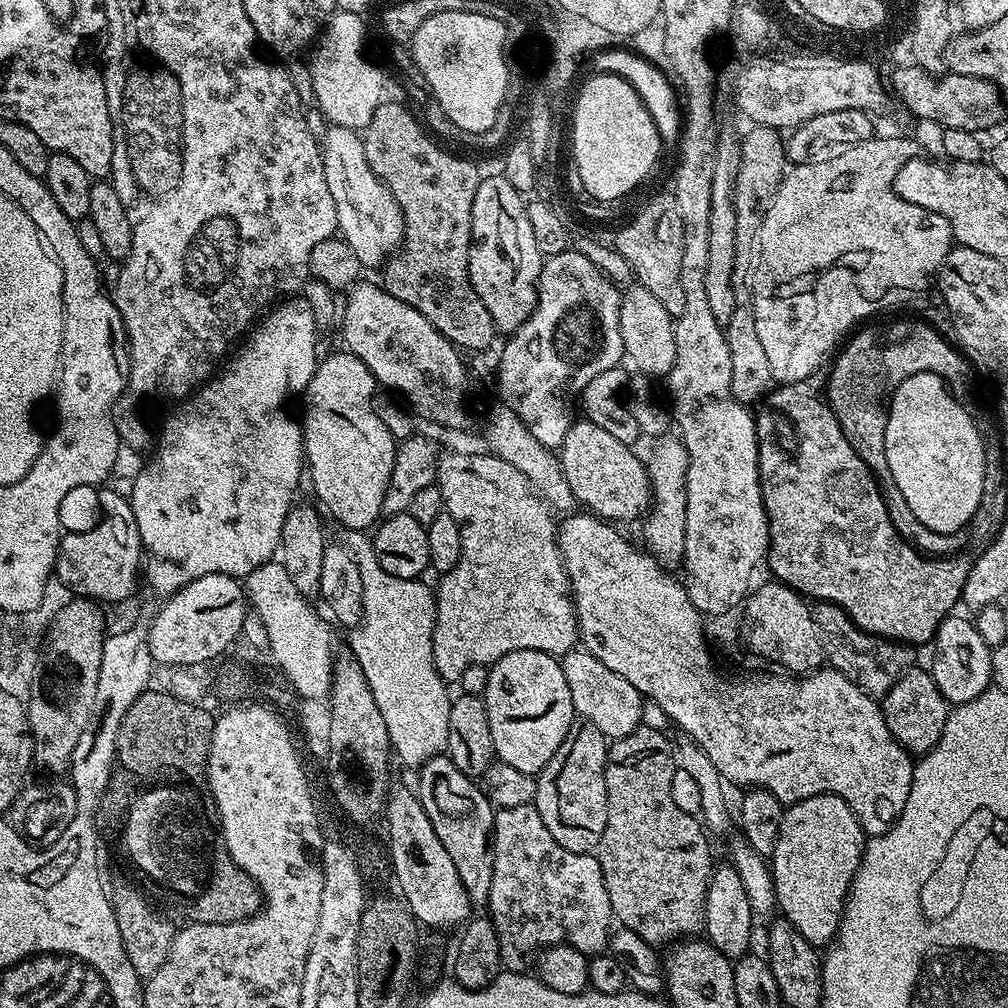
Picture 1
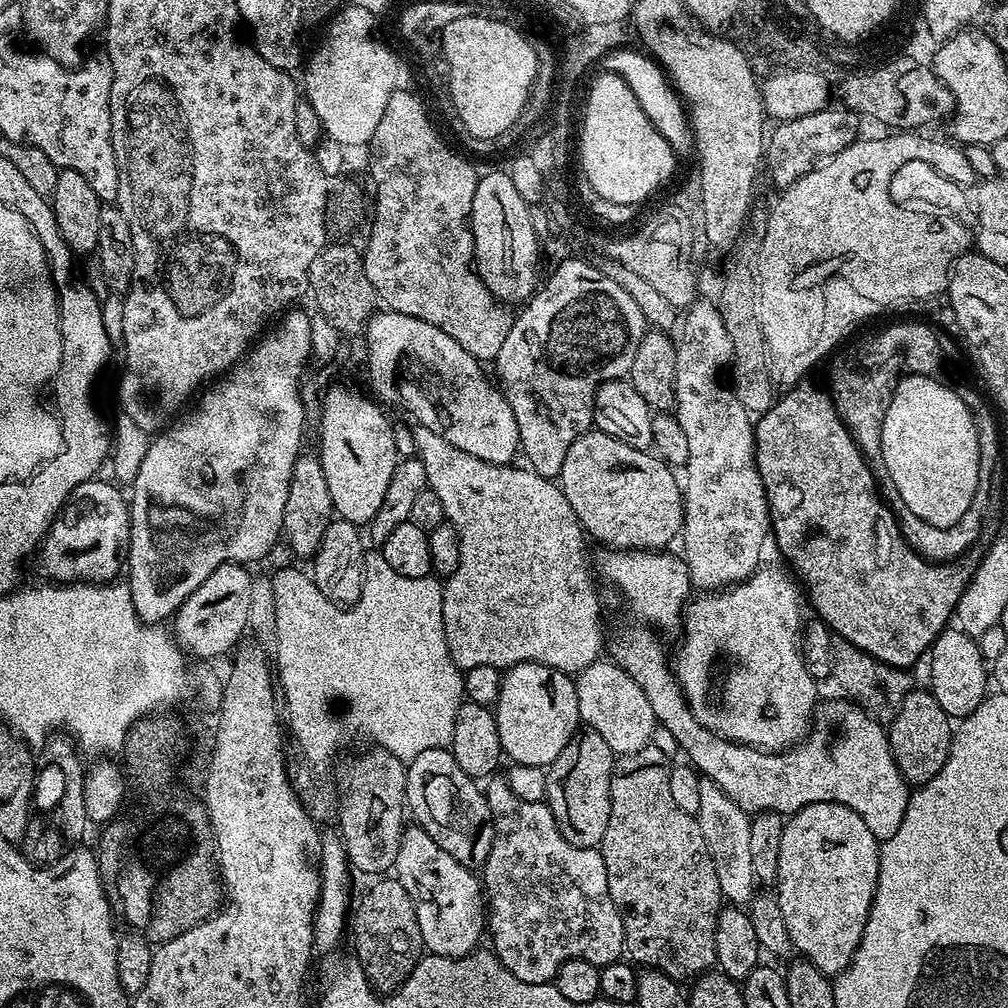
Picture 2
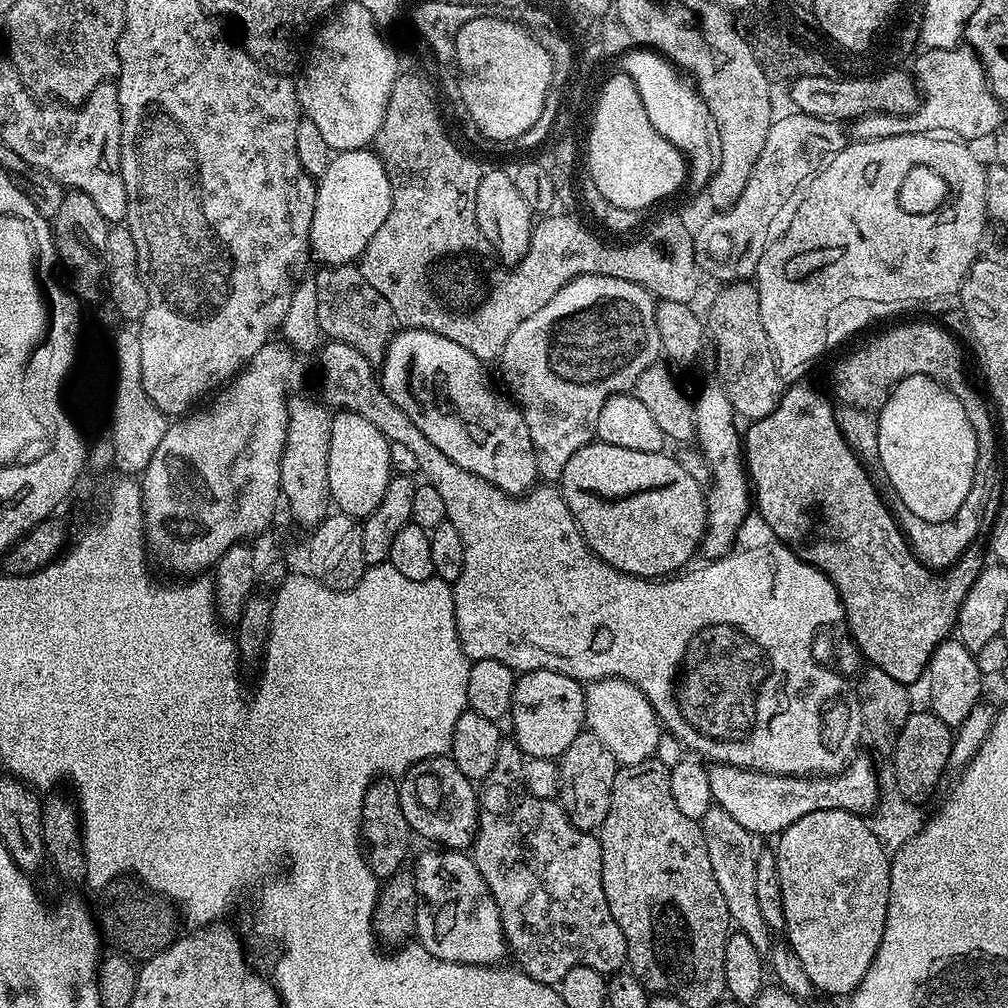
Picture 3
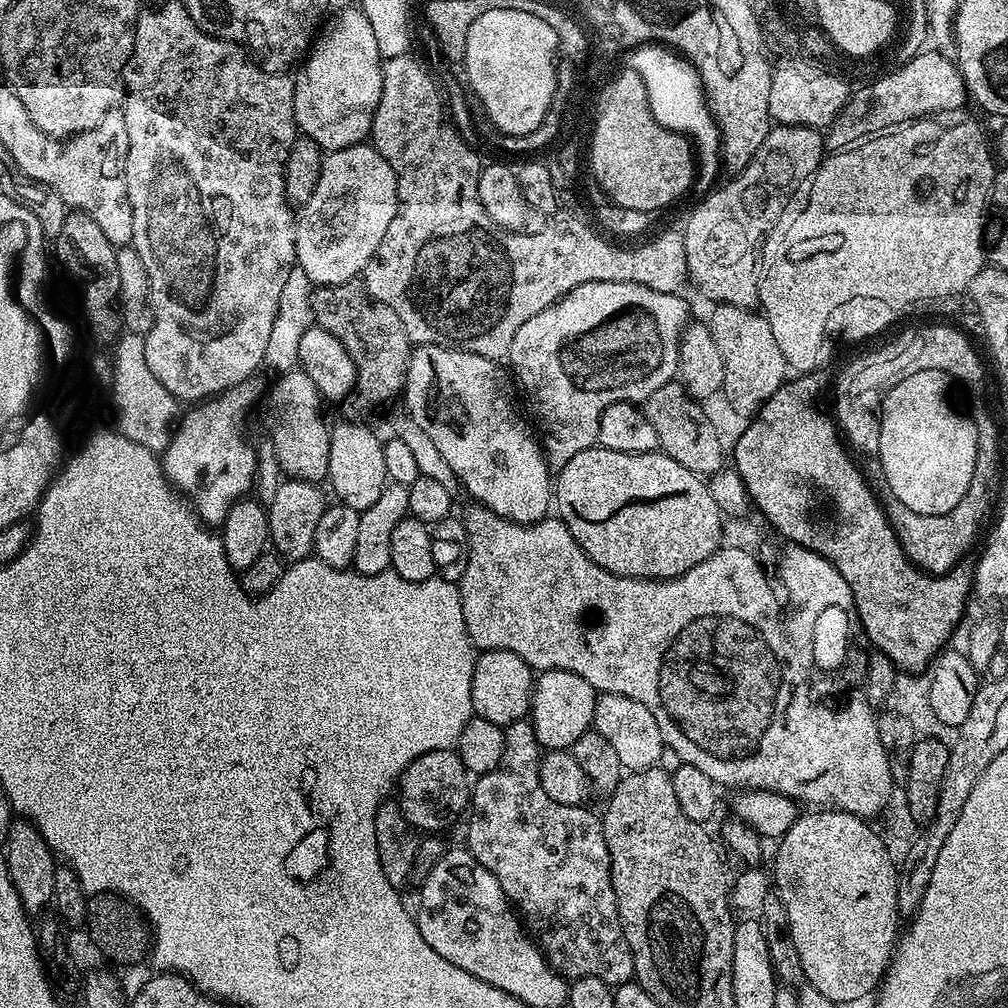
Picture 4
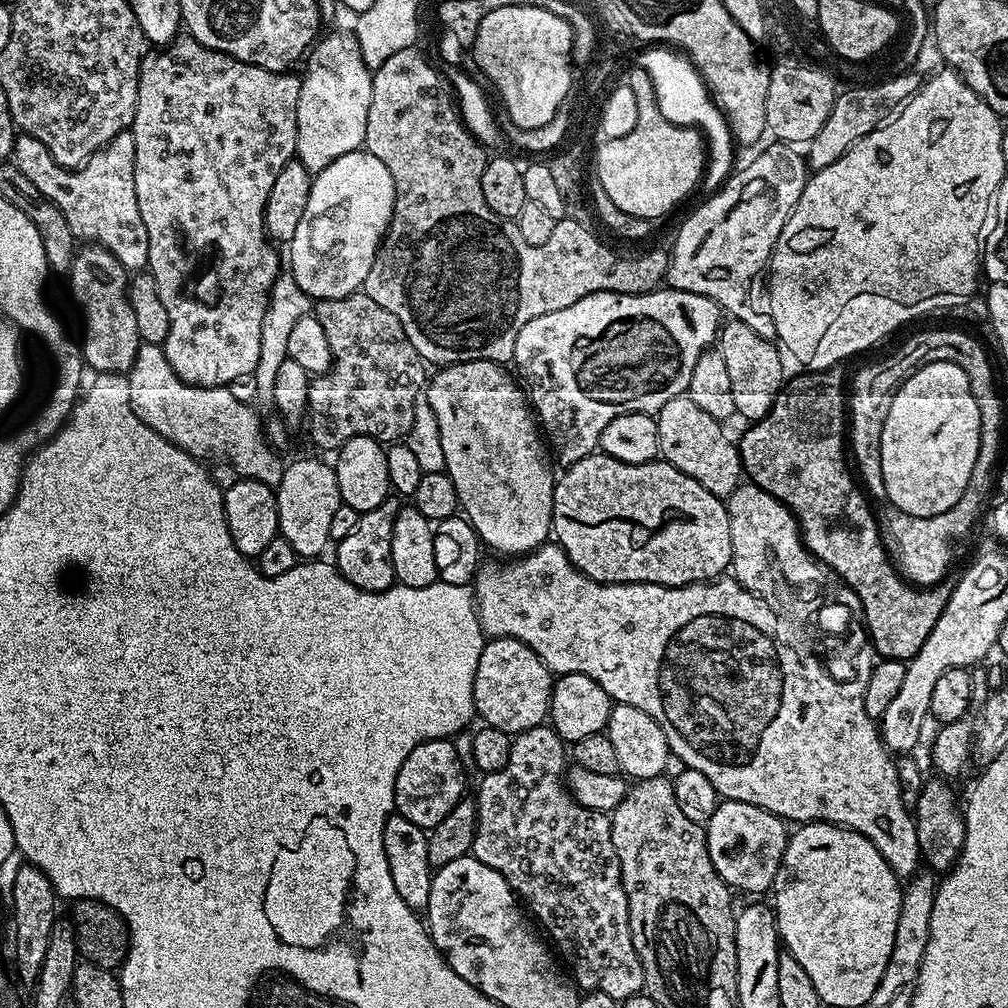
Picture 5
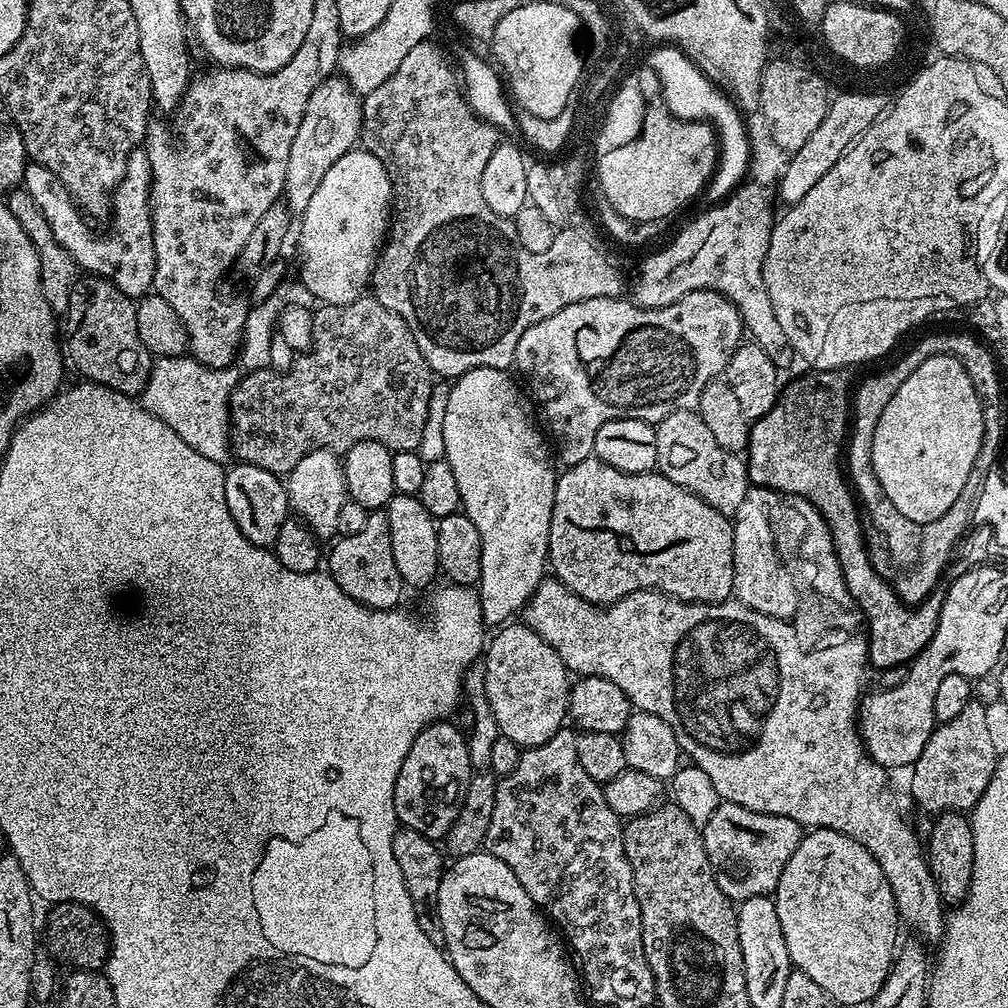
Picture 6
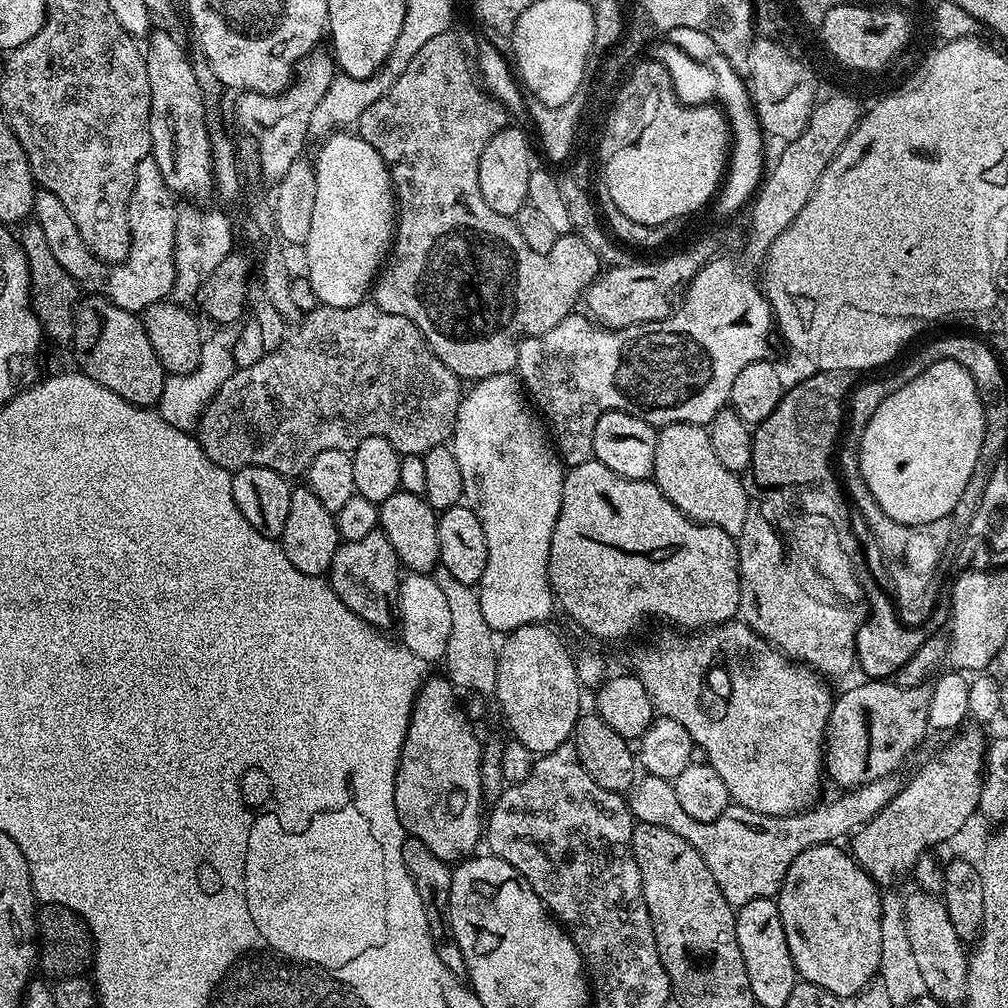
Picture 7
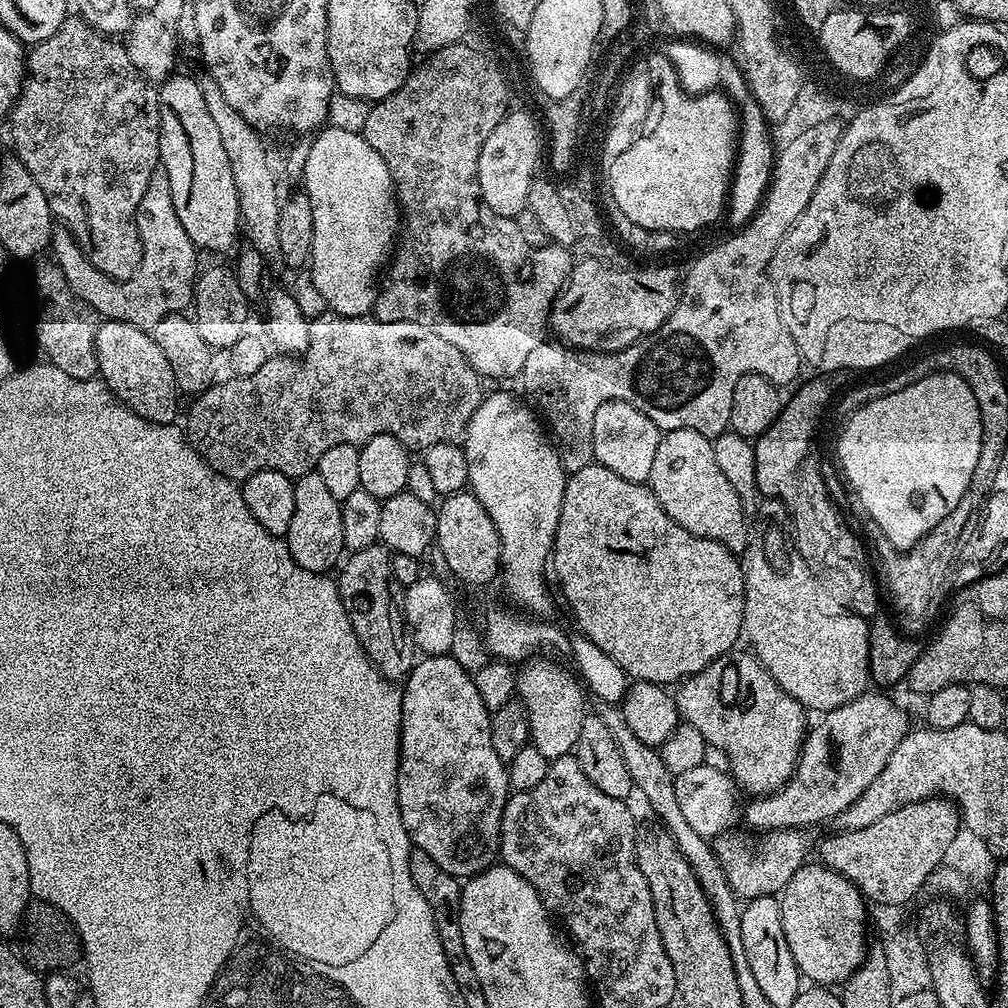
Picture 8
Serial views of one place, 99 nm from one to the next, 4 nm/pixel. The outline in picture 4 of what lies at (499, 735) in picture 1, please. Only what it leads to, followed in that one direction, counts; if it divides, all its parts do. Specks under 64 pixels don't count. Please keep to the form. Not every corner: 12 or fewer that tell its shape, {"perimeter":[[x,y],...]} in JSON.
{"perimeter":[[540,672],[530,723],[541,749],[571,749],[590,731],[586,678]]}

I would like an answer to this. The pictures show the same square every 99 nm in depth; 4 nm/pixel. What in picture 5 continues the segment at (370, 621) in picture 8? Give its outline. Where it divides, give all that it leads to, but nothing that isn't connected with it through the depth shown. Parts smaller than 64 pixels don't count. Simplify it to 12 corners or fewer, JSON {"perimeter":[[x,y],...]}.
{"perimeter":[[399,499],[361,512],[335,545],[336,569],[355,588],[397,583],[390,558]]}

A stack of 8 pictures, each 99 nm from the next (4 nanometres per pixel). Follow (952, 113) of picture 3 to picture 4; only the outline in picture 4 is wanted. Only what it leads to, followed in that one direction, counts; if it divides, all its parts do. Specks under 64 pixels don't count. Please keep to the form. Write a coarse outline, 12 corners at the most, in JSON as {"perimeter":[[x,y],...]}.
{"perimeter":[[921,50],[826,129],[829,153],[952,112],[960,69]]}

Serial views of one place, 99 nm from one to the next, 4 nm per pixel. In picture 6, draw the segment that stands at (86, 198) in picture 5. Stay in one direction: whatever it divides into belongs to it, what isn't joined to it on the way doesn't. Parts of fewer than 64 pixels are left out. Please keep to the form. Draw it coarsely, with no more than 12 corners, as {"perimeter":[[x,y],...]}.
{"perimeter":[[150,158],[114,193],[116,232],[88,232],[66,186],[31,162],[22,186],[77,269],[139,298],[154,288]]}

